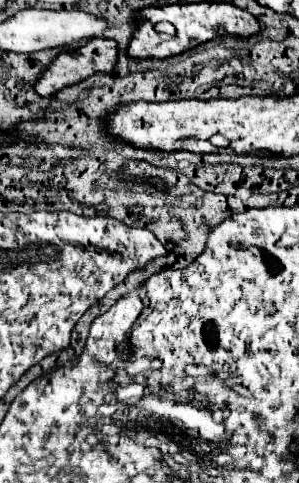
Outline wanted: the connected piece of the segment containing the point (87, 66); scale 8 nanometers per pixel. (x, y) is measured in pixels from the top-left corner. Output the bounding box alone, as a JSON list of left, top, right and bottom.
[35,38,117,96]

